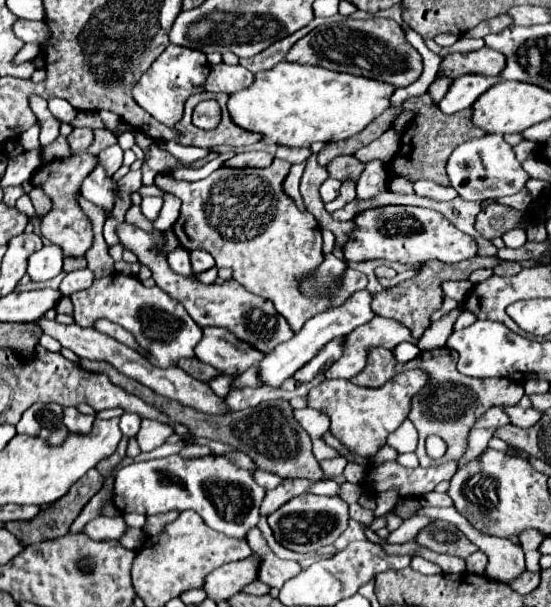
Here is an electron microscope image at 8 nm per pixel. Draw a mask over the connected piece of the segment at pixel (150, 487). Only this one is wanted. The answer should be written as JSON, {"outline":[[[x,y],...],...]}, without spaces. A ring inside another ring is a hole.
{"outline":[[[170,455],[166,459],[152,459],[122,467],[114,479],[114,505],[122,515],[160,515],[168,511],[192,509],[202,515],[206,525],[234,537],[246,539],[248,531],[256,527],[260,519],[260,503],[264,489],[254,483],[250,471],[232,465],[220,455],[208,455],[200,459],[182,459]]]}

